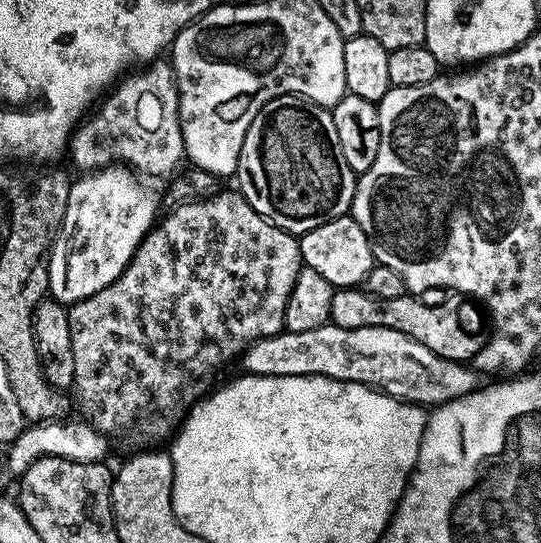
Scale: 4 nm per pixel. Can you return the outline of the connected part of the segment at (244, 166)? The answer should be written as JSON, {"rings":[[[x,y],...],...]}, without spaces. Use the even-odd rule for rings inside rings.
{"rings":[[[297,95],[272,99],[258,112],[256,119],[252,119],[238,152],[236,180],[237,192],[257,213],[267,217],[276,227],[295,235],[347,216],[354,204],[356,175],[352,167],[348,167],[348,159],[344,159],[344,147],[340,147],[333,112],[327,106]]]}

